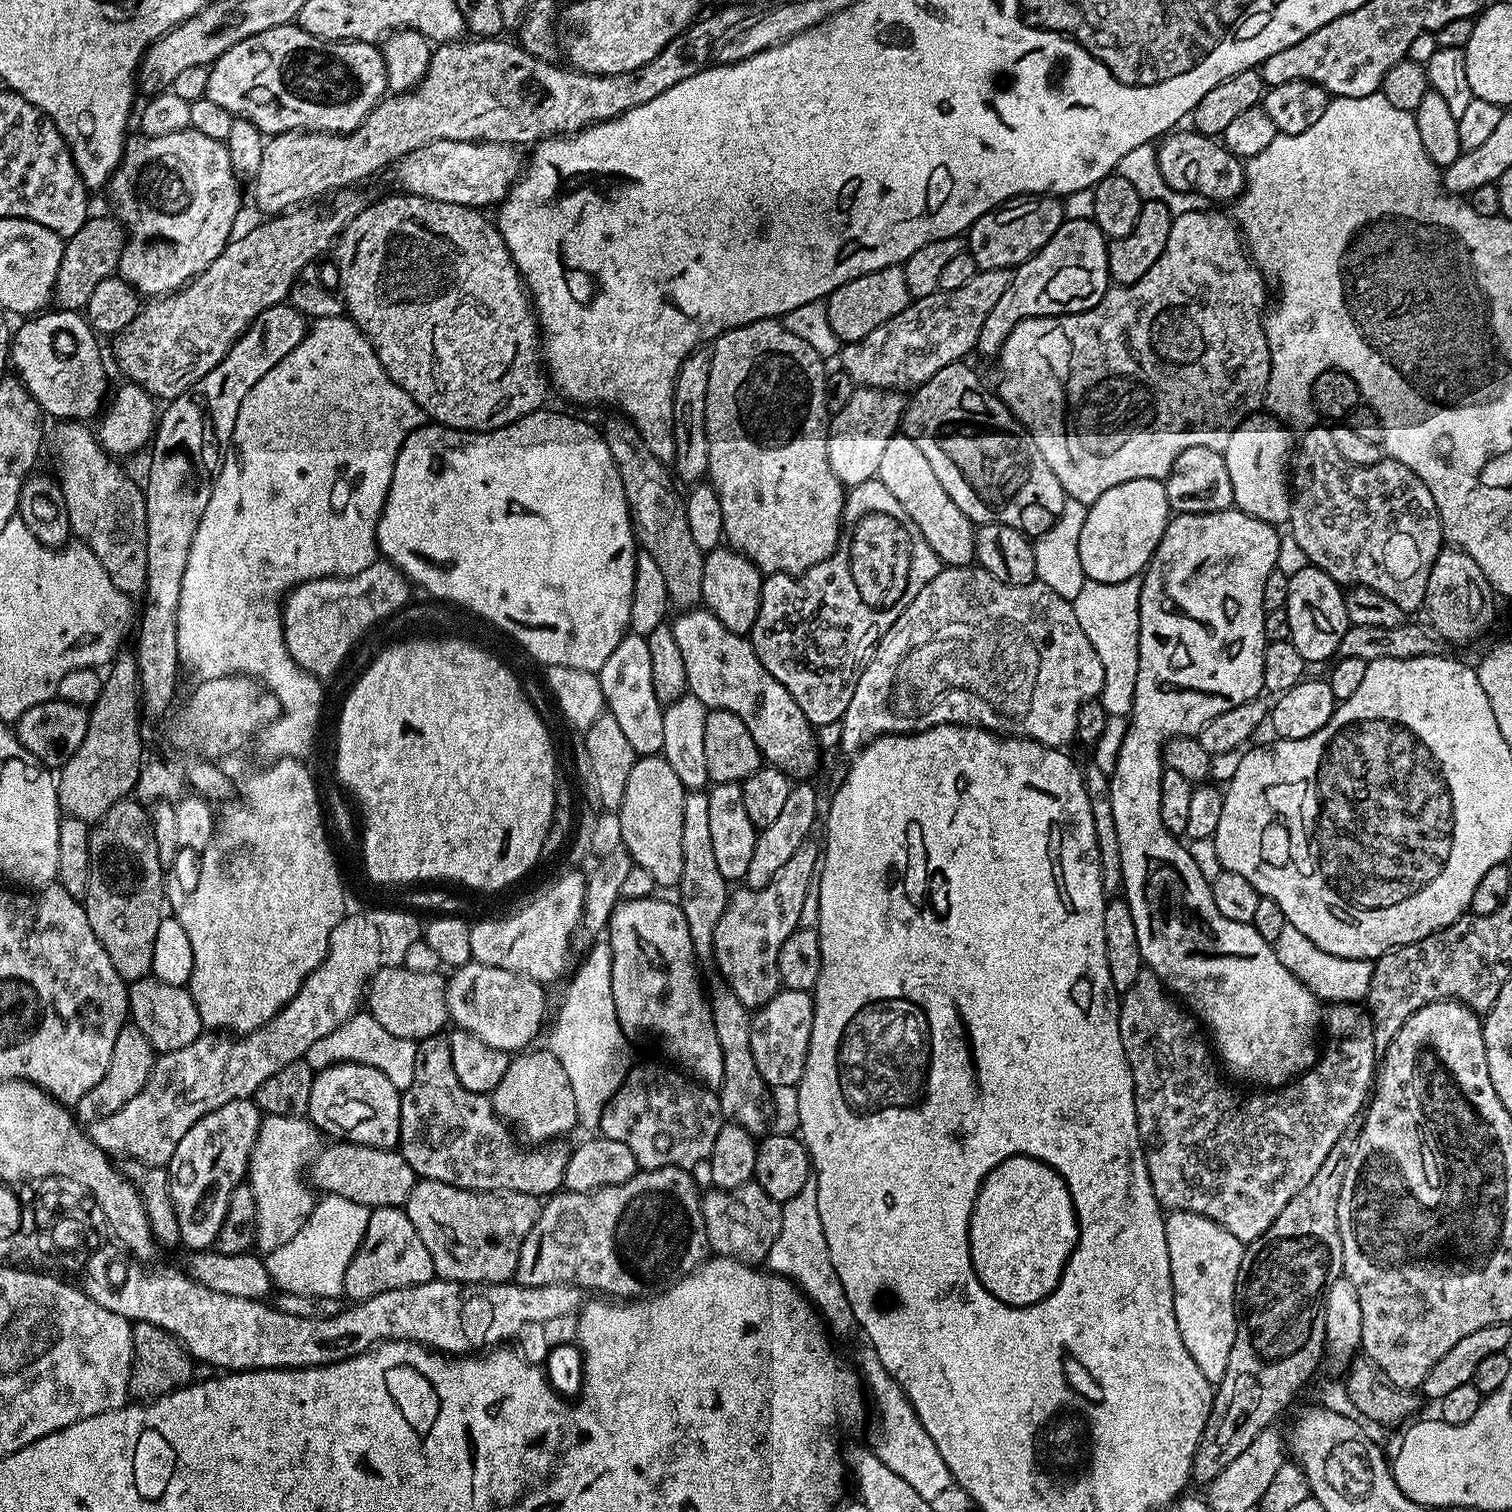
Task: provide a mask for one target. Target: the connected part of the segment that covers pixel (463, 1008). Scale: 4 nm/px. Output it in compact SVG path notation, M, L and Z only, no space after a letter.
M471 963L455 969L446 980L446 1003L451 1023L457 1029L482 1038L490 1046L509 1054L527 1049L540 1032L548 1000L544 997L545 985L529 976L502 970L494 966Z

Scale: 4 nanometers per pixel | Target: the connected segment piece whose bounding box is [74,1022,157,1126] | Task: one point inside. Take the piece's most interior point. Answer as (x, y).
(131, 1064)

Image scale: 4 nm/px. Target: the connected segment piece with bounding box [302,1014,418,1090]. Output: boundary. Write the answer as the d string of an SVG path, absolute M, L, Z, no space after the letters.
M371 1014L352 1016L338 1030L330 1030L326 1038L318 1038L314 1046L302 1057L314 1070L328 1068L331 1064L361 1064L374 1066L374 1070L382 1070L390 1082L401 1090L409 1088L414 1082L414 1066L416 1065L417 1041L398 1038L390 1034L390 1030L382 1030Z

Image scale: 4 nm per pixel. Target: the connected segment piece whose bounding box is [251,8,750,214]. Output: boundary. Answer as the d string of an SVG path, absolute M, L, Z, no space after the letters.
M724 8L721 10L721 12L716 12L713 14L713 16L706 17L705 20L703 20L703 18L697 19L695 23L693 23L691 27L687 29L686 37L688 36L688 40L684 40L685 38L677 38L675 40L672 40L670 41L670 43L668 43L668 45L666 45L663 52L657 54L656 57L653 58L653 60L651 60L651 62L648 63L646 66L642 66L641 68L639 68L638 70L634 70L633 72L623 72L622 74L610 74L609 76L595 76L594 74L586 74L585 72L577 72L575 70L569 70L567 67L564 67L565 69L559 68L558 66L559 63L556 62L549 62L547 60L536 60L519 43L513 42L513 44L511 44L510 41L504 40L505 38L468 38L465 39L463 42L449 42L446 44L439 45L439 47L437 47L435 51L433 51L432 53L432 57L430 58L430 66L426 70L426 74L424 75L423 78L421 78L420 83L416 85L415 89L410 92L397 92L395 94L385 95L384 99L374 106L374 110L370 110L370 114L368 115L368 117L365 118L365 120L363 120L363 122L361 122L361 124L358 127L356 127L356 129L353 130L353 132L346 132L343 134L339 132L306 132L306 131L279 132L277 136L271 137L271 139L269 139L267 143L265 143L264 145L264 149L262 150L262 163L258 166L258 170L256 171L255 177L251 181L251 184L253 183L252 196L254 199L256 199L257 206L260 207L262 211L268 212L264 214L283 214L289 210L295 209L297 206L303 205L305 202L315 201L312 200L315 198L315 196L322 196L326 192L332 191L334 188L340 188L336 190L342 190L345 189L347 186L356 186L356 183L358 183L359 180L364 180L367 178L367 176L374 175L375 172L380 171L382 168L386 167L387 164L389 167L390 165L393 165L397 160L400 160L401 157L405 156L406 154L413 152L414 150L421 148L422 146L426 146L428 143L432 143L435 140L468 140L475 142L488 141L490 143L506 143L515 146L523 146L522 144L528 144L527 146L532 146L541 140L547 140L550 134L571 134L573 132L580 132L581 129L588 127L588 125L590 124L601 124L603 120L607 117L622 115L622 113L625 112L627 108L633 108L634 106L642 106L642 102L644 100L649 100L650 98L658 98L658 94L660 92L670 90L670 86L674 86L678 82L682 82L686 78L690 78L692 75L695 74L695 72L699 72L701 68L705 67L705 65L709 63L710 57L713 55L714 49L716 45L720 43L722 37L725 36L726 34L730 34L730 30L734 30L735 28L741 27L741 25L743 25L745 21L749 19L749 16L750 13L748 13L747 10L744 8Z

